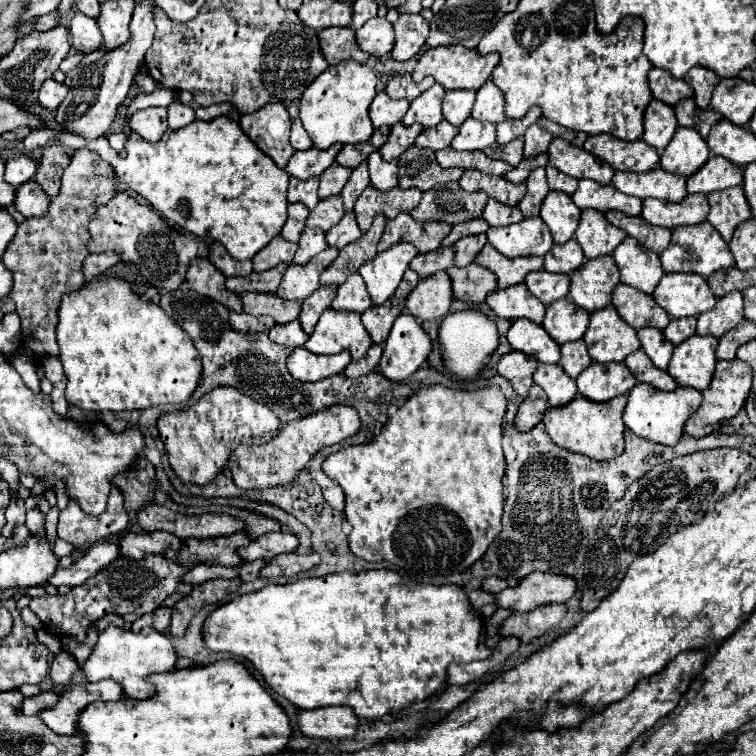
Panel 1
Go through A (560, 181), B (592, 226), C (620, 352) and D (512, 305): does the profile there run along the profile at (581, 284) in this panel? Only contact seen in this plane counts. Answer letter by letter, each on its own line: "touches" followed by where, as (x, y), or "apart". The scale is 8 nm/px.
A: apart
B: touches (598, 256)
C: touches (599, 309)
D: apart

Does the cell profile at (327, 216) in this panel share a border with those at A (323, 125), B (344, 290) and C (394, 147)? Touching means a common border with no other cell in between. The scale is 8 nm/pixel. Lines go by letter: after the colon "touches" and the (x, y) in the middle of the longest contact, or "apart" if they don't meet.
A: apart
B: apart
C: apart

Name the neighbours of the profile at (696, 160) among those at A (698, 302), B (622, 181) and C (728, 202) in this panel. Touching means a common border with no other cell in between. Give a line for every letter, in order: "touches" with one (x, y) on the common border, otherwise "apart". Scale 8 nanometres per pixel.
A: apart
B: touches (672, 173)
C: apart

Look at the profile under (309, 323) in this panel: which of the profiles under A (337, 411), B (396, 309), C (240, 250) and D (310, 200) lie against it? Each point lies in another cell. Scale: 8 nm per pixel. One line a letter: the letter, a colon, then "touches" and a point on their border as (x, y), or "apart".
A: apart
B: apart
C: apart
D: apart

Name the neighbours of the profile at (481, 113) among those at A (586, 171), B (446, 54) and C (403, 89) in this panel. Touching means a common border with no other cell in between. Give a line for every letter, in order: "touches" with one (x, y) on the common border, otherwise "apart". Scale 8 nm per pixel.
A: apart
B: touches (482, 84)
C: apart

